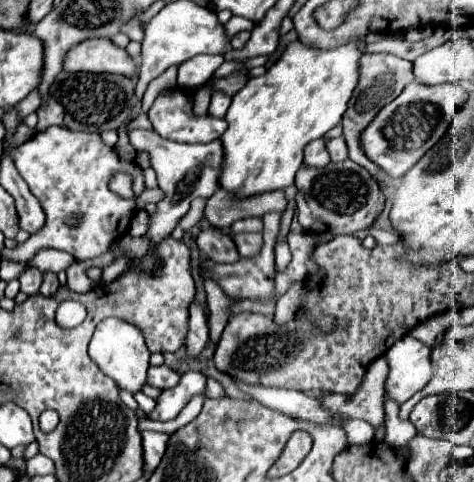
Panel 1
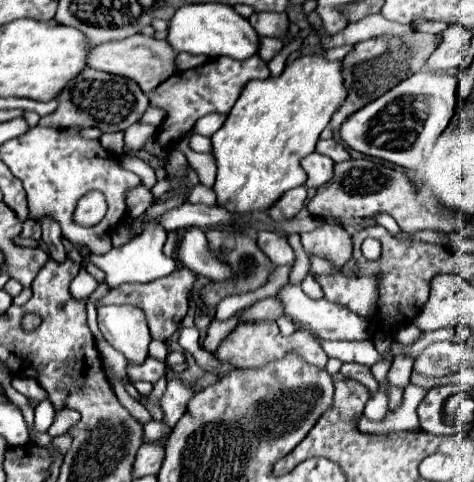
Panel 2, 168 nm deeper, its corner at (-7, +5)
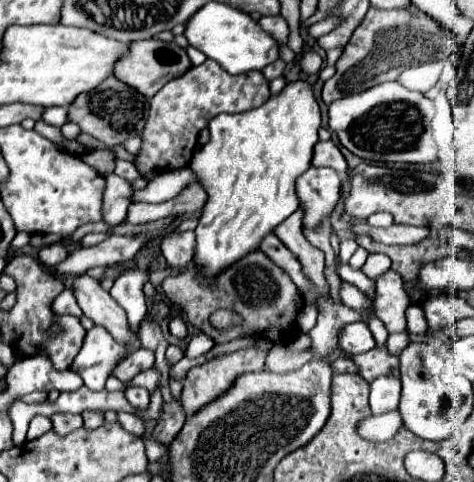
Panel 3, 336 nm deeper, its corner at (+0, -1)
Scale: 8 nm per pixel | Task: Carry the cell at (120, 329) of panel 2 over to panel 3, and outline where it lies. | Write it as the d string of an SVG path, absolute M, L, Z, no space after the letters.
M87 274L75 276L71 290L83 314L89 316L95 324L105 326L113 334L113 338L117 338L117 342L127 344L131 350L137 350L141 346L139 338L127 328L125 312L121 312L111 294L101 288L99 280Z

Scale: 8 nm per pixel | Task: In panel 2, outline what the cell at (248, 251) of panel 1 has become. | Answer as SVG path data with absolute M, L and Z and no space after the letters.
M260 230L256 232L256 242L258 248L270 258L270 262L274 266L284 266L284 264L292 264L296 260L294 250L288 246L286 238L272 232L272 230Z

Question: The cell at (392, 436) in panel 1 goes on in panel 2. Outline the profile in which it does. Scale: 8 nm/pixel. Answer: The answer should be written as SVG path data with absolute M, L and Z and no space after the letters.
M320 340L324 352L328 358L338 358L340 362L356 362L356 364L378 364L380 360L386 360L374 346L372 340L358 340L358 342L326 342Z

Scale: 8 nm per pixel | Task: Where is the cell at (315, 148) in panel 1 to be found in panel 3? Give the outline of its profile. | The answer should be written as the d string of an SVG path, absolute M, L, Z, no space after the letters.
M309 168L297 178L303 228L317 230L341 200L341 178L333 168Z

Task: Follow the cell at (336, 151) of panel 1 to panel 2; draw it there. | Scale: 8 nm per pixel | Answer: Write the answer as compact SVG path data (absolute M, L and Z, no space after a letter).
M318 140L316 150L318 150L320 154L330 156L334 162L344 162L344 160L350 158L348 150L346 150L340 142L336 142L336 140Z

